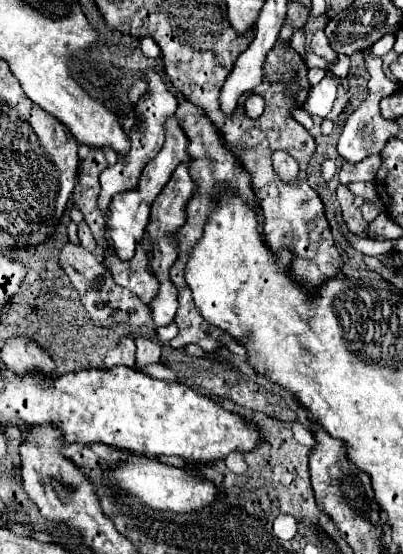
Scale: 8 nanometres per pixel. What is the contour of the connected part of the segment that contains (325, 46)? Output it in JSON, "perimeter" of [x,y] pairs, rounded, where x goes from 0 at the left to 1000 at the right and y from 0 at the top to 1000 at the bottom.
{"perimeter":[[[787,52],[777,60],[777,70],[772,70],[772,92],[787,96],[792,103],[801,103],[811,114],[821,114],[826,106],[836,106],[836,96],[821,88],[811,67],[806,67],[806,56],[801,52]]]}

